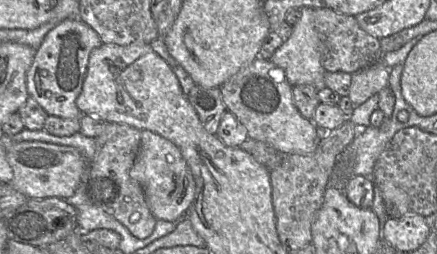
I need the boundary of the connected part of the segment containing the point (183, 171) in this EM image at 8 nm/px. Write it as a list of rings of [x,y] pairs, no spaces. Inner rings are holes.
[[[141,131],[140,150],[129,174],[143,188],[148,207],[157,220],[176,221],[194,200],[195,181],[180,149],[155,132]]]

